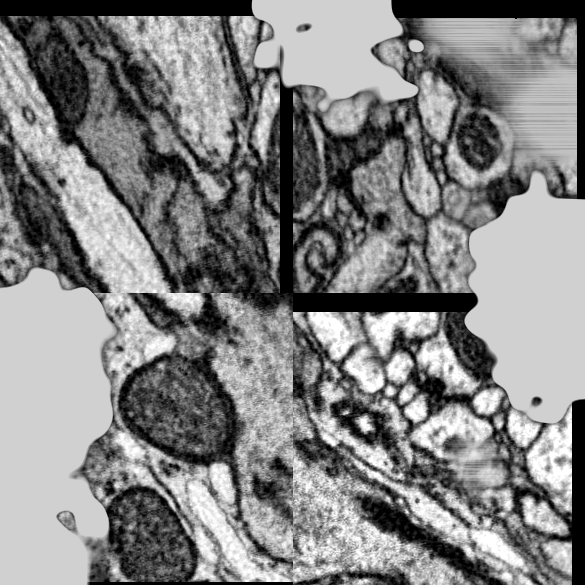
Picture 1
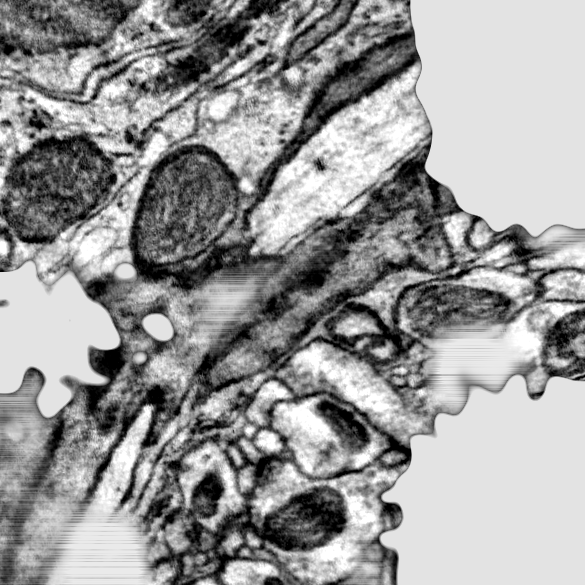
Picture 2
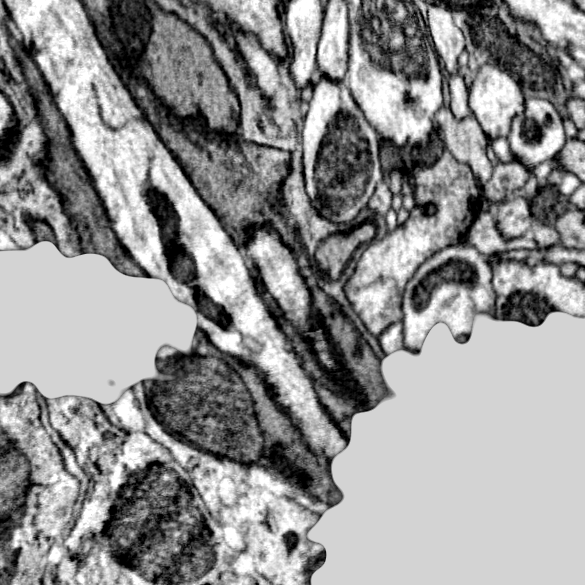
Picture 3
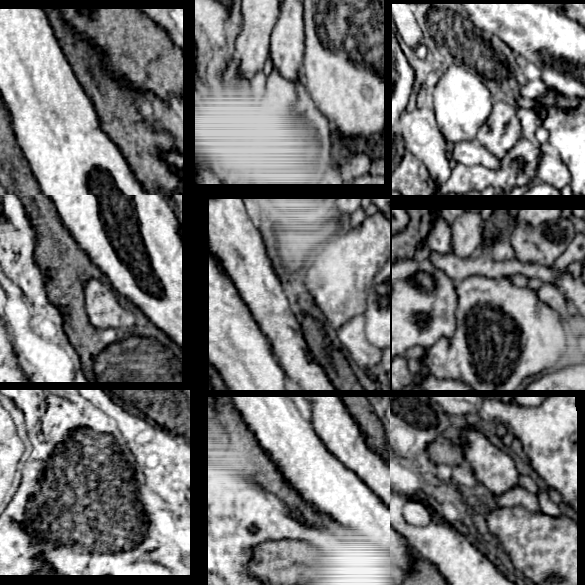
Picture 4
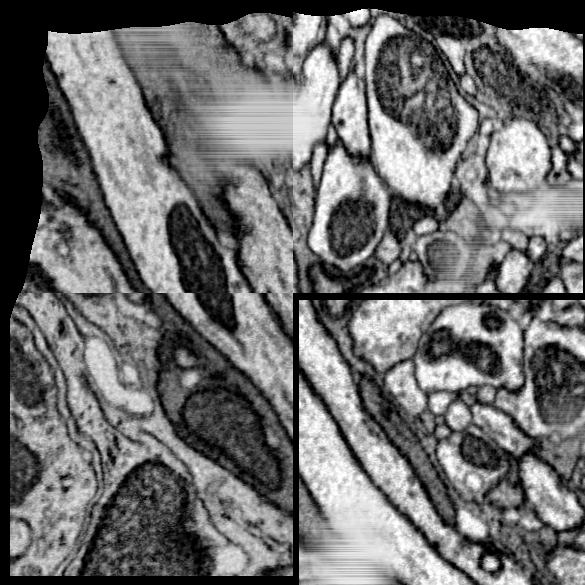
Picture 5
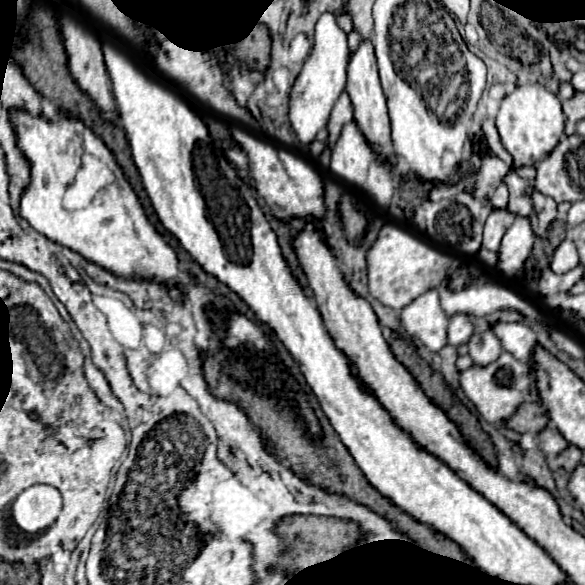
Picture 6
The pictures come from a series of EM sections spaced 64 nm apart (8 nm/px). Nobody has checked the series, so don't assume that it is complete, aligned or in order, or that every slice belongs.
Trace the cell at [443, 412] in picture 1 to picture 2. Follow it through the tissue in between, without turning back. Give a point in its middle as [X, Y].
[206, 480]

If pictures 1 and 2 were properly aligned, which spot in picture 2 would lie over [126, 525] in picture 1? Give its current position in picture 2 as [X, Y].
[64, 168]

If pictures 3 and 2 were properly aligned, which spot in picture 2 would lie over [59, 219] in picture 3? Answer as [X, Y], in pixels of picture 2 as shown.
[349, 38]

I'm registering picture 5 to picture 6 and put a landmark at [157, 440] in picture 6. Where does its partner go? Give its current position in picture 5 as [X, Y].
[129, 478]

